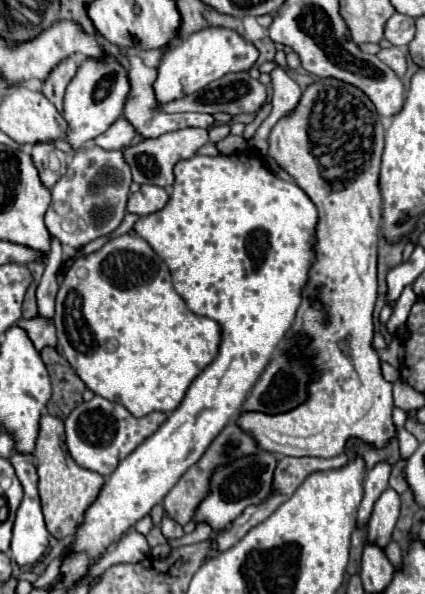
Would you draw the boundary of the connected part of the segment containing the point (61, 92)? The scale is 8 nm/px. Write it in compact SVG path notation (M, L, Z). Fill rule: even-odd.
M73 58L63 60L51 74L49 78L43 82L43 94L55 104L55 108L59 112L63 112L63 96L65 96L65 88L67 84L73 80L77 72L77 64Z

